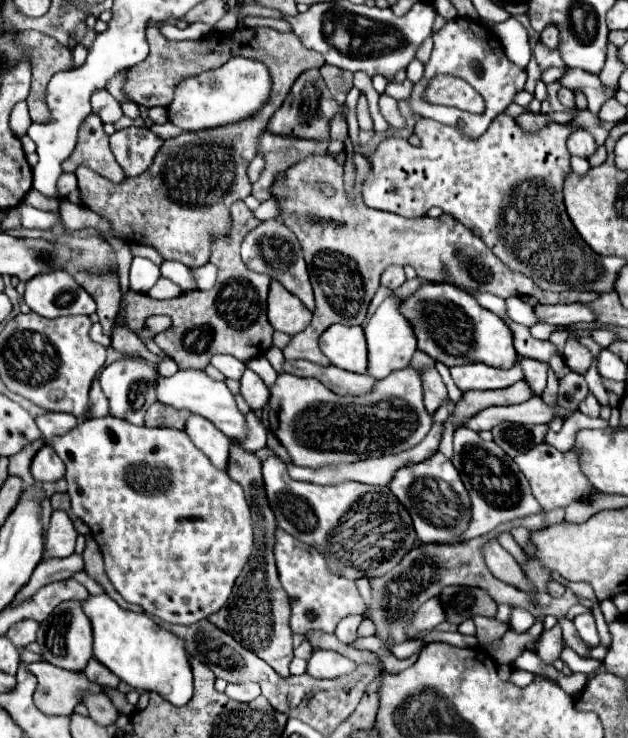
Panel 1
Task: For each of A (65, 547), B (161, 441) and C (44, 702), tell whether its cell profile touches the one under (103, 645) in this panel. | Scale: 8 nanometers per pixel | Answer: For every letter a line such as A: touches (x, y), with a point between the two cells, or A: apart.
A: apart
B: touches (149, 615)
C: apart

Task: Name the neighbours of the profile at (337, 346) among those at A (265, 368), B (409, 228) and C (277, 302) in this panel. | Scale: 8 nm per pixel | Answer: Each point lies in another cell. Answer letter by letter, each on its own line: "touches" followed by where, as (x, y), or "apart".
A: apart
B: touches (324, 331)
C: apart

